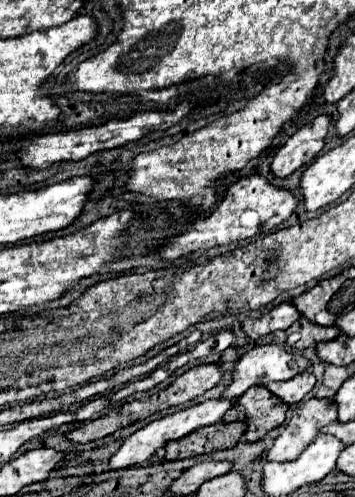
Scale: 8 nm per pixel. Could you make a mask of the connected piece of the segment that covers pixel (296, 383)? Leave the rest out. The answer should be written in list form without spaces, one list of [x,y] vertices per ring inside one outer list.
[[[304,371],[304,373],[292,377],[288,381],[274,381],[274,383],[268,383],[266,387],[274,395],[278,395],[286,405],[294,405],[294,403],[300,403],[304,399],[304,395],[312,391],[314,383],[316,383],[314,375]]]

